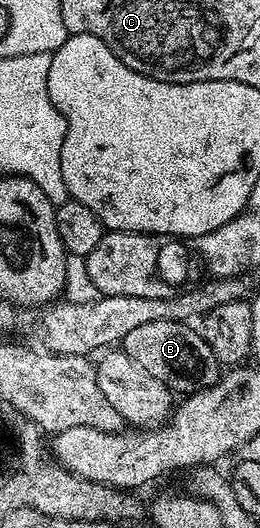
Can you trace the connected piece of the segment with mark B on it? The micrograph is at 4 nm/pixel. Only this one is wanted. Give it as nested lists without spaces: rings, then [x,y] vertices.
[[[153,320],[153,324],[141,324],[133,328],[121,344],[129,360],[137,360],[149,376],[157,376],[176,395],[196,394],[198,390],[217,384],[221,377],[221,367],[213,348],[204,340],[194,325],[173,320]]]

